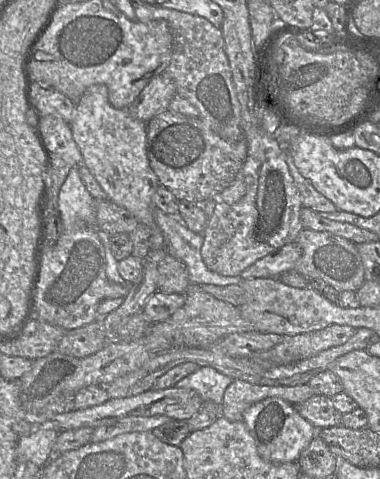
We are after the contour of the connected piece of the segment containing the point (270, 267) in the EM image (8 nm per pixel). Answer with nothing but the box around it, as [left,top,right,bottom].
[240,242,302,280]

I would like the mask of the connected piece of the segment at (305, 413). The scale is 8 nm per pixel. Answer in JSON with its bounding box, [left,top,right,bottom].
[294,395,343,430]

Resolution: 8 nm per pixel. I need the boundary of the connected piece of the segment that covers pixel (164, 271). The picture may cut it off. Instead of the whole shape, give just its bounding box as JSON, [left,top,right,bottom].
[157,253,189,293]

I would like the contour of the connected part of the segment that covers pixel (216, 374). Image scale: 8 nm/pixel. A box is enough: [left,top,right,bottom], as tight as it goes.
[175,366,233,405]

